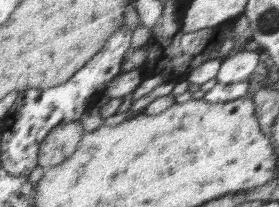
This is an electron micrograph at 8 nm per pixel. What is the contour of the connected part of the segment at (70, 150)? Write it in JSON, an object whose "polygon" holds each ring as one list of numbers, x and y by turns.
{"polygon":[[80,120,57,125,39,147,38,165,46,169,61,165,78,149,83,137]]}

